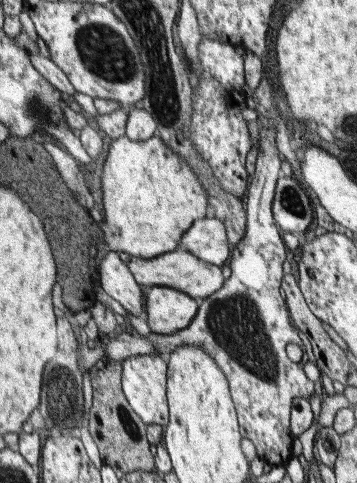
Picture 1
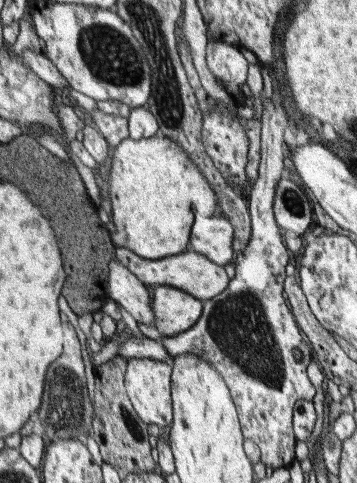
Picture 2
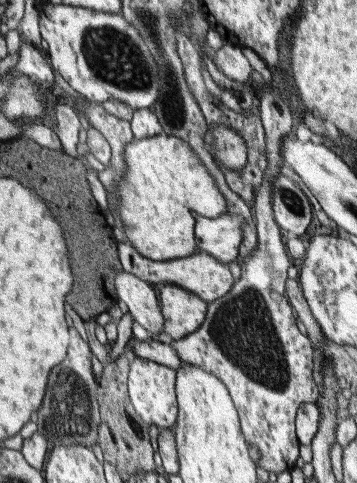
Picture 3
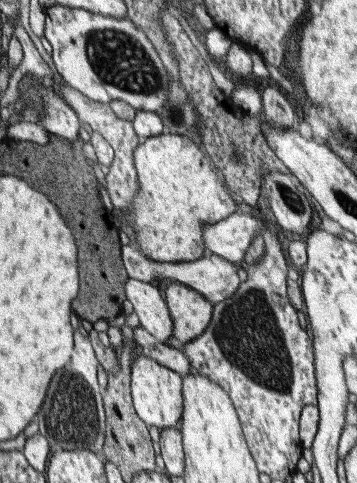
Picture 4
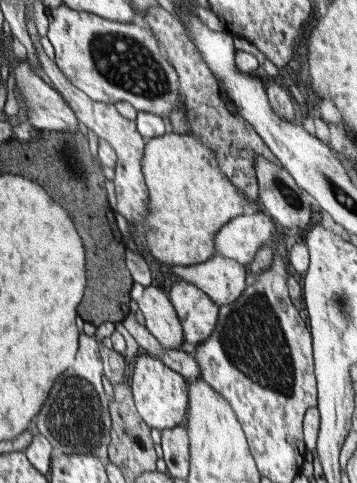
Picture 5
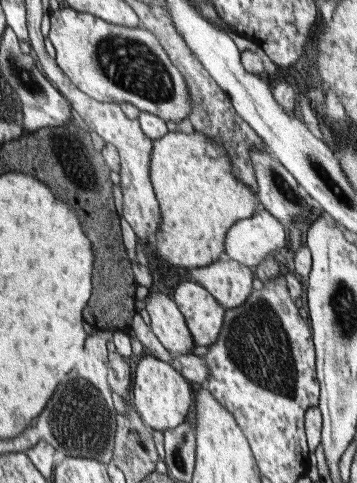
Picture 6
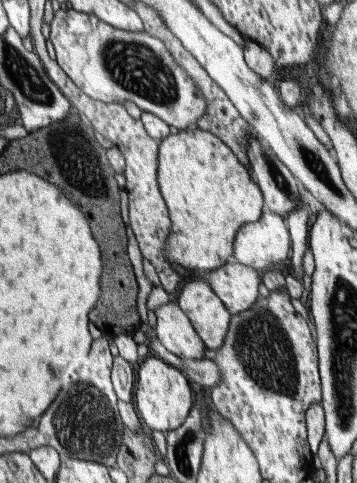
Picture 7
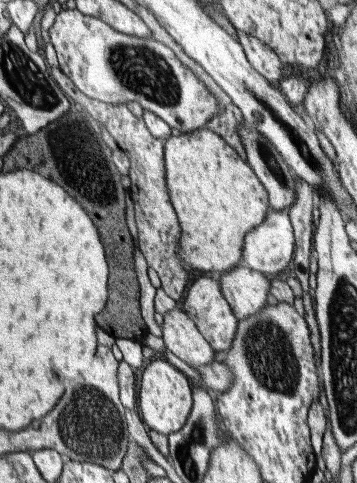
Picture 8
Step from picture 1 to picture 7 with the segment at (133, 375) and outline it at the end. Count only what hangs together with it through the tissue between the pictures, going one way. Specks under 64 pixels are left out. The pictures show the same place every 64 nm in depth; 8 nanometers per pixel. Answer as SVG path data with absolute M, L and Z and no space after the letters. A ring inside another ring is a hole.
M149 354L143 362L139 362L133 404L135 404L137 416L143 420L145 428L151 428L151 432L153 430L175 432L181 426L181 422L185 422L185 416L191 408L191 388L185 378L187 376L181 374L179 368L173 368L173 366L161 362L153 354Z

